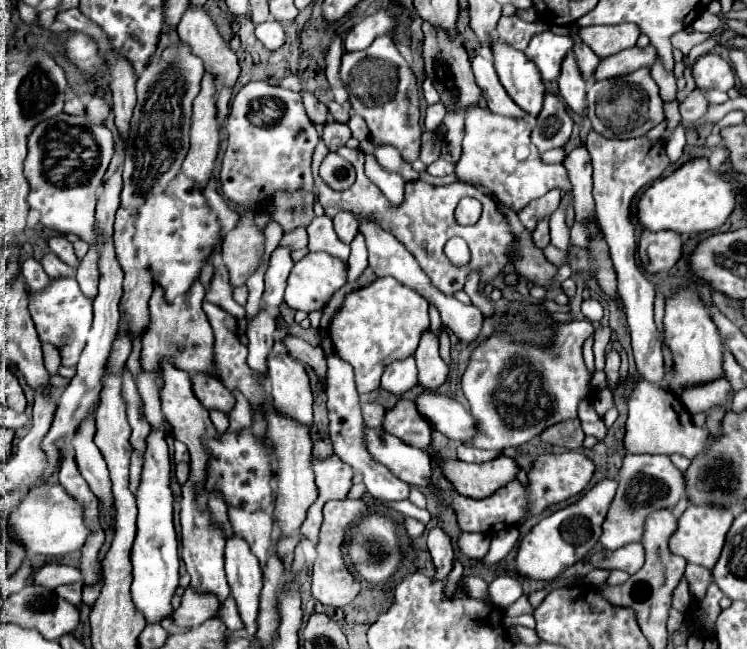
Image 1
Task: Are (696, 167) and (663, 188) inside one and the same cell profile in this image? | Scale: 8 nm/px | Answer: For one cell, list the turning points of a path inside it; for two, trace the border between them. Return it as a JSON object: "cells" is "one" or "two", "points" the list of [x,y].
{"cells":"one","points":[[680,176]]}

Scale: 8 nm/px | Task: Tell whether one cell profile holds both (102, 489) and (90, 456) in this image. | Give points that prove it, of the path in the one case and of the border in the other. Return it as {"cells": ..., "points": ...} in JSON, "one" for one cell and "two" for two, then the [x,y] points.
{"cells":"one","points":[[103,488]]}

